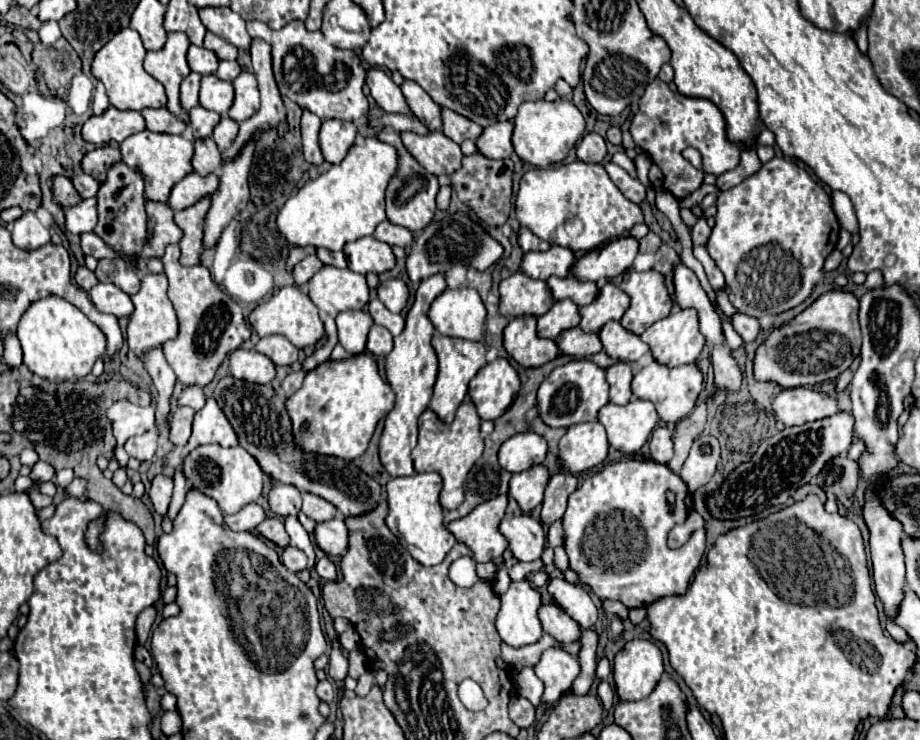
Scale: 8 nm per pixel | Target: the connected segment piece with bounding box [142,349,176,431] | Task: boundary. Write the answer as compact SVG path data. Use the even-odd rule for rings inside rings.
M160 349L150 351L146 357L142 357L144 367L148 369L154 387L158 391L158 399L156 399L156 429L160 431L162 425L168 421L170 415L170 395L174 391L174 383L176 383L176 375L172 371L172 367L168 365L168 361L164 359L164 353Z

